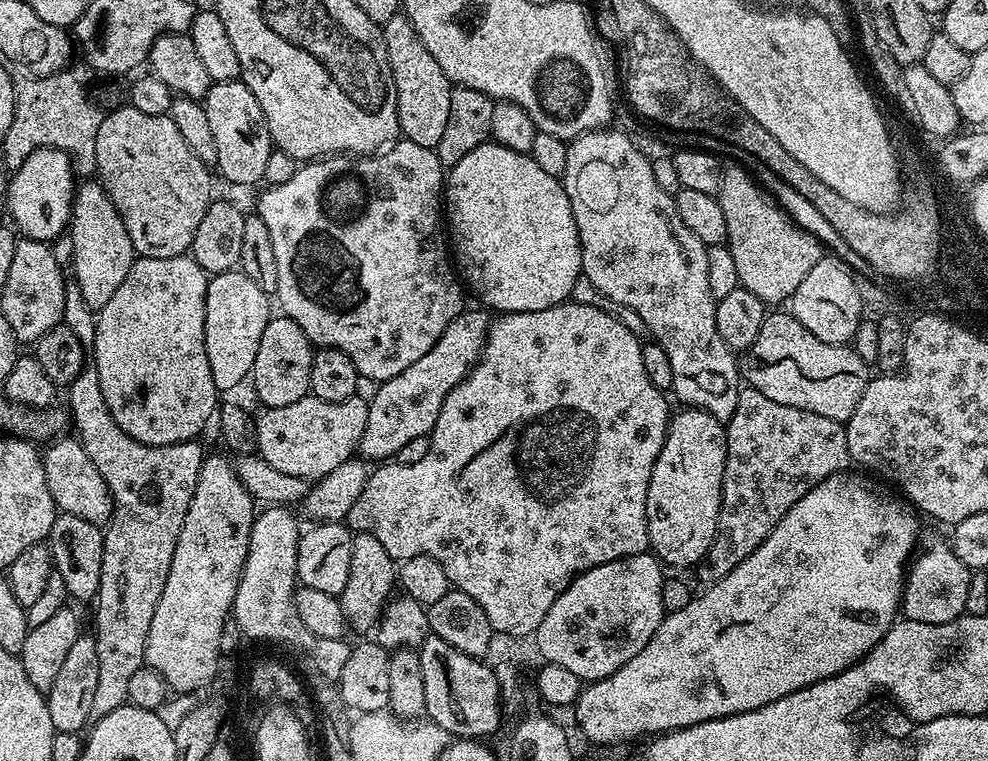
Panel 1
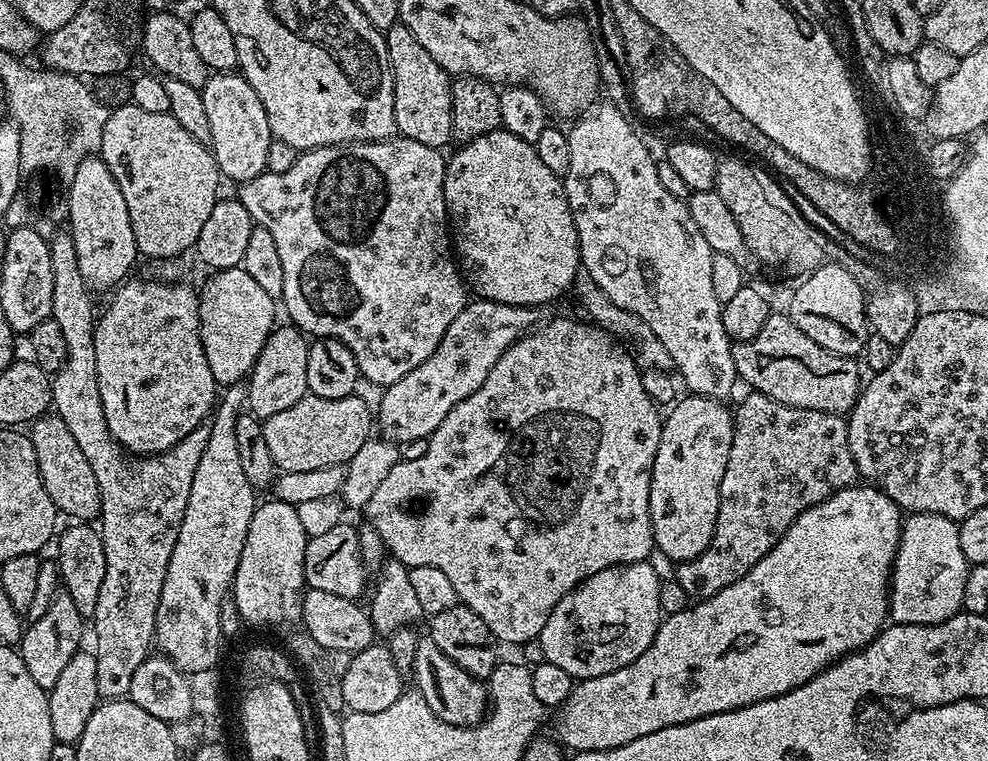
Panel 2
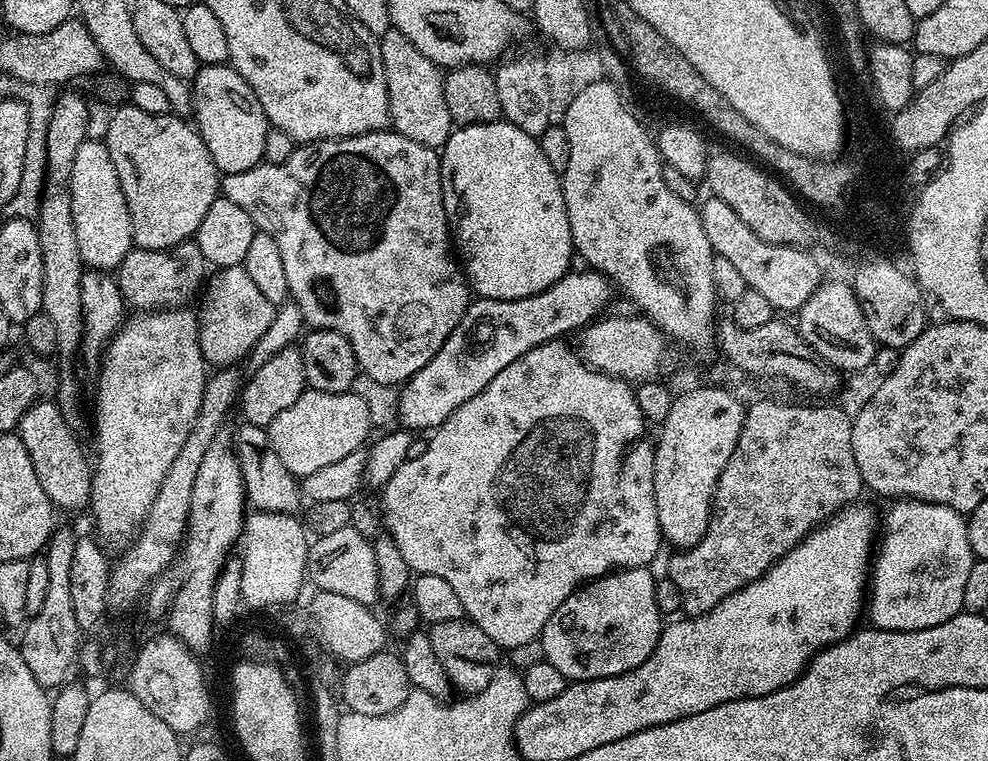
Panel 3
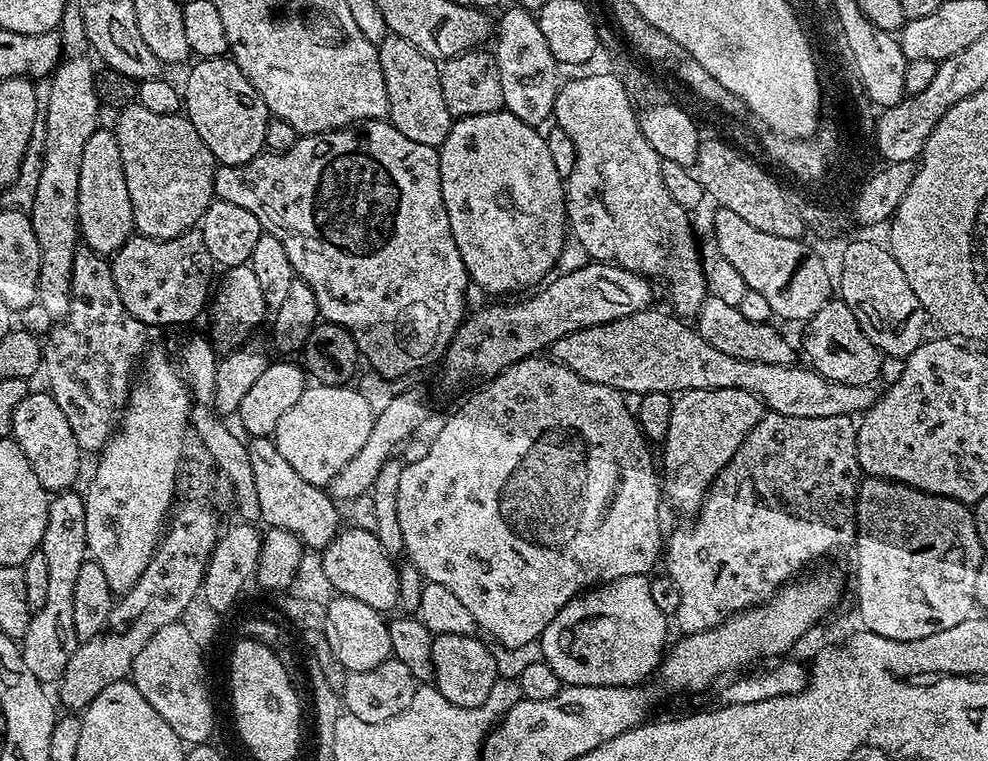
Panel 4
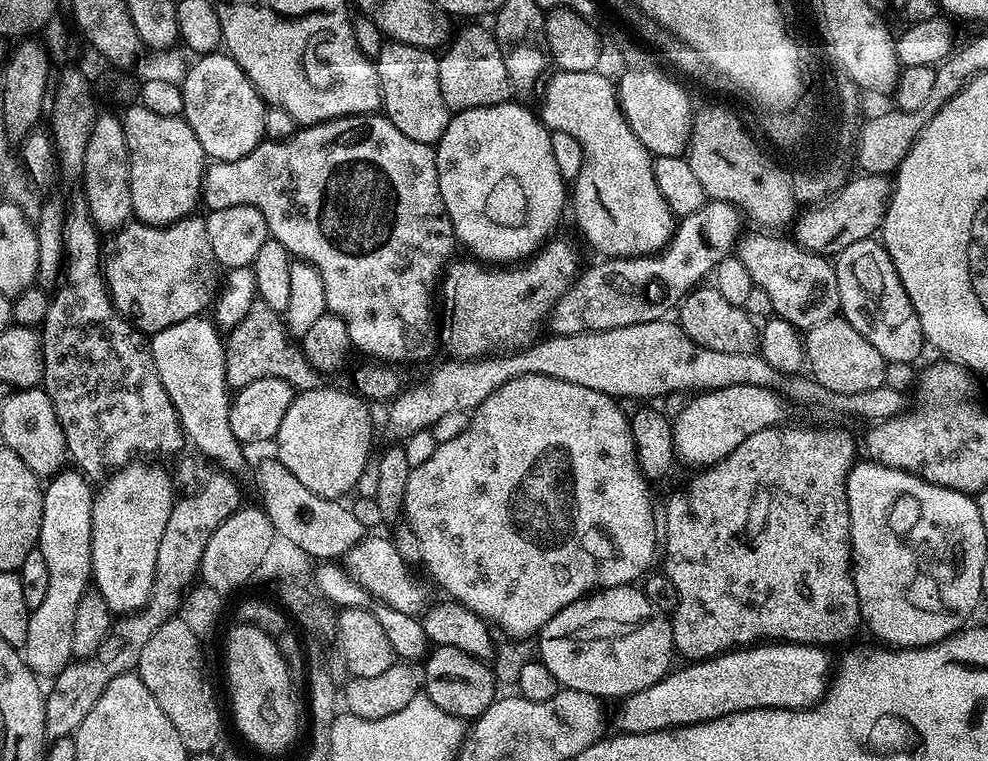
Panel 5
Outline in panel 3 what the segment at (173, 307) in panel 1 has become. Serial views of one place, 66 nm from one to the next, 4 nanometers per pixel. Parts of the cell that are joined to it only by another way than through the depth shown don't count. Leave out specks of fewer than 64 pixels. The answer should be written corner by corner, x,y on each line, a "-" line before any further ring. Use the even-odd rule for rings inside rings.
187,307
165,308
140,310
132,314
136,316
129,315
103,353
99,365
100,382
96,388
96,460
94,456
90,513
96,519
95,535
109,549
122,550
135,537
148,517
150,506
174,458
178,458
178,450
182,450
186,438
190,438
194,422
201,412
205,382
210,372
200,349
197,313
188,311
192,310

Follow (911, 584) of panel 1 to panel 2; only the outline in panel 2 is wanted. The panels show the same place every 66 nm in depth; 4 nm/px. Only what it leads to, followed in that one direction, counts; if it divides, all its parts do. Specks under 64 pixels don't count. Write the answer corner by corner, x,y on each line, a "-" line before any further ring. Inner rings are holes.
929,512
911,513
903,521
888,590
891,623
941,624
963,609
962,590
970,565
958,542
959,529
957,521

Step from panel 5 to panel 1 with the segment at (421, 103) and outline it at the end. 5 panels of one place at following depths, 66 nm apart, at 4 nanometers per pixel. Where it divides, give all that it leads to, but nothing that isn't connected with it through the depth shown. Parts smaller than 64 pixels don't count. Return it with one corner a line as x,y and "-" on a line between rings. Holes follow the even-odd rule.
398,14
382,26
386,42
386,58
396,87
398,102
398,122
403,139
418,146
436,149
446,130
446,118
450,118
450,94
454,87
452,81
442,74
442,66
434,62
434,54
422,46
422,38
414,30
407,16

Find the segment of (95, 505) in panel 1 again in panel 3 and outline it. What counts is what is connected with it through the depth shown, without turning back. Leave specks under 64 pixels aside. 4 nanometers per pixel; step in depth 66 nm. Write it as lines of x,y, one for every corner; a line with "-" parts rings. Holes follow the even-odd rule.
47,398
41,399
22,418
18,435
26,446
26,454
30,454
30,462
34,462
34,474
38,474
38,482
42,482
42,490
46,490
46,498
57,508
89,507
92,498
93,465
84,457
84,448
78,437
72,433
73,425
65,418
59,403
52,404

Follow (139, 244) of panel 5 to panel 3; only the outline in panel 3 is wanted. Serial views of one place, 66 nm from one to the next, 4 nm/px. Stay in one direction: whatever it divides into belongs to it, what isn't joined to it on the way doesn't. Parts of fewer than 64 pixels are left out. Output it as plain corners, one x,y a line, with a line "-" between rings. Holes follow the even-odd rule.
185,242
166,250
146,250
133,247
118,269
120,289
125,301
136,310
182,308
197,299
206,280
206,261
194,242

